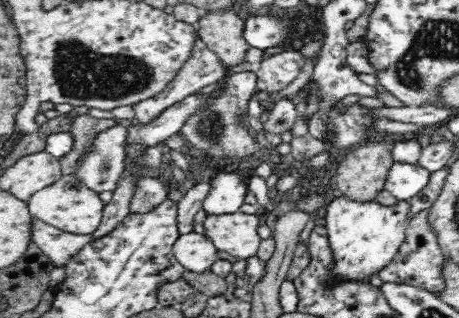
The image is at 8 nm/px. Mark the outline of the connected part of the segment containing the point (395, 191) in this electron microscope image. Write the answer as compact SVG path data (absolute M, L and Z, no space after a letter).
M394 161L386 176L384 189L396 199L410 200L412 196L425 188L429 180L429 171L419 163L409 164Z

